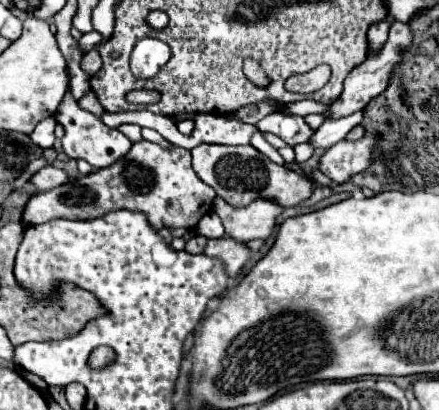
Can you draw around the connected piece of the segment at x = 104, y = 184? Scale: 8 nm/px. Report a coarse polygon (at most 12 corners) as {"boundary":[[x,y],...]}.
{"boundary":[[139,141],[117,163],[33,195],[23,223],[129,209],[195,229],[215,191],[191,151]]}

